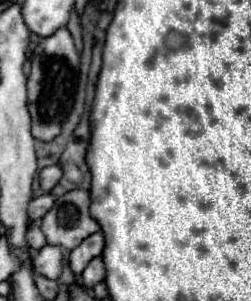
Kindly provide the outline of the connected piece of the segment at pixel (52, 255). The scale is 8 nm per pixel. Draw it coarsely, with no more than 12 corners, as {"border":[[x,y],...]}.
{"border":[[45,245],[31,259],[47,279],[61,275],[61,247]]}

